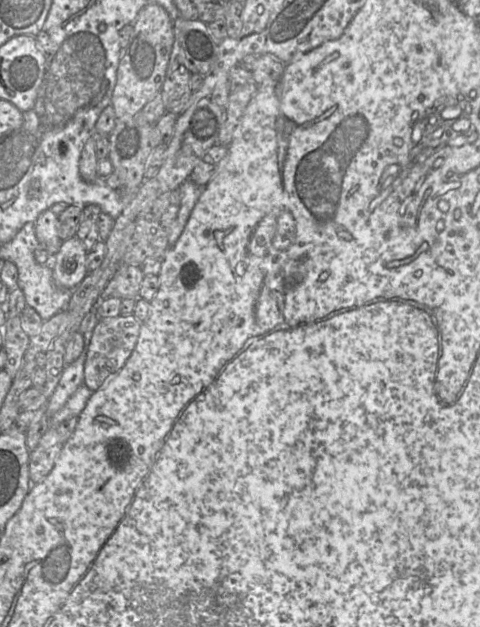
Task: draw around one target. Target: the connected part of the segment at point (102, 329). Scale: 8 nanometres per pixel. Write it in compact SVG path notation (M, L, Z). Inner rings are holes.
M133 314L100 319L92 333L84 363L84 382L92 392L103 387L124 367L137 343L141 323Z

